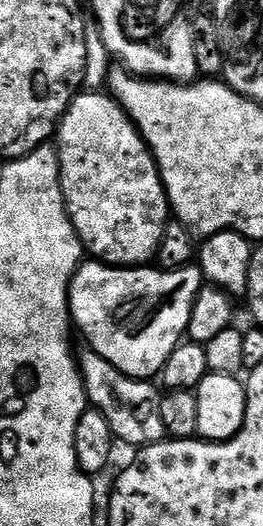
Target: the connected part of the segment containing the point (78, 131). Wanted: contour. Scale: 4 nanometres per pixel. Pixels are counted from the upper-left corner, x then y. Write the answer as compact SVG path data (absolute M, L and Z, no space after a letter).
M86 92L77 95L64 111L54 137L56 156L60 160L60 189L64 195L64 205L89 257L113 266L147 265L144 263L155 257L162 242L164 227L170 219L168 196L164 193L156 159L148 149L148 144L140 137L140 131L111 95L99 96L96 92Z

